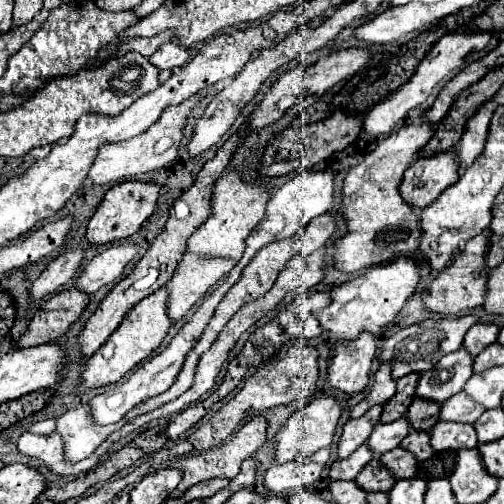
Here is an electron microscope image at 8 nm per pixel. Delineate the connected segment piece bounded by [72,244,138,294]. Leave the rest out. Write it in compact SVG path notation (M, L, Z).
M114 244L112 248L100 252L86 264L86 268L74 278L72 288L78 288L86 294L100 290L102 286L122 276L126 264L136 256L136 252L136 244Z

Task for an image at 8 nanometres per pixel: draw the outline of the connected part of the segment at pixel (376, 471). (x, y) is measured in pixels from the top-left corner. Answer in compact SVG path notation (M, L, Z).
M372 460L362 468L354 482L366 492L390 492L396 480L390 476L386 468L382 468L380 460Z

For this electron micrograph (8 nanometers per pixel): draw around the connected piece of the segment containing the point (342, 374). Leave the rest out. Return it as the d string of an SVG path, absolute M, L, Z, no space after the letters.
M364 332L358 336L358 340L354 342L346 342L342 346L334 346L332 350L332 364L328 366L328 384L348 396L356 394L356 392L362 392L368 384L368 374L370 374L370 364L376 356L376 342L374 342L374 336Z

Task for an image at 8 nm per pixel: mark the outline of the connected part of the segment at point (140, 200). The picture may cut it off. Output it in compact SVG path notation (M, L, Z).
M130 180L130 182L122 182L122 184L114 186L112 190L106 192L102 204L98 206L92 220L88 222L86 240L90 244L108 244L108 242L116 242L116 240L132 236L134 232L138 232L142 222L154 212L156 200L158 200L158 186L156 184Z

